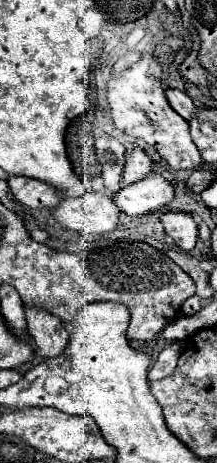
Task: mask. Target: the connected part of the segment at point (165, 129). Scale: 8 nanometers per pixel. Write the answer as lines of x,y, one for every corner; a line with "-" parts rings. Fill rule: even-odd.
143,55
117,79
109,79
107,97
117,129
131,137
141,137
161,155
163,161
167,161
171,169
195,169
201,165
201,155
189,135
189,123
167,105
161,87
161,65
153,59
153,55

